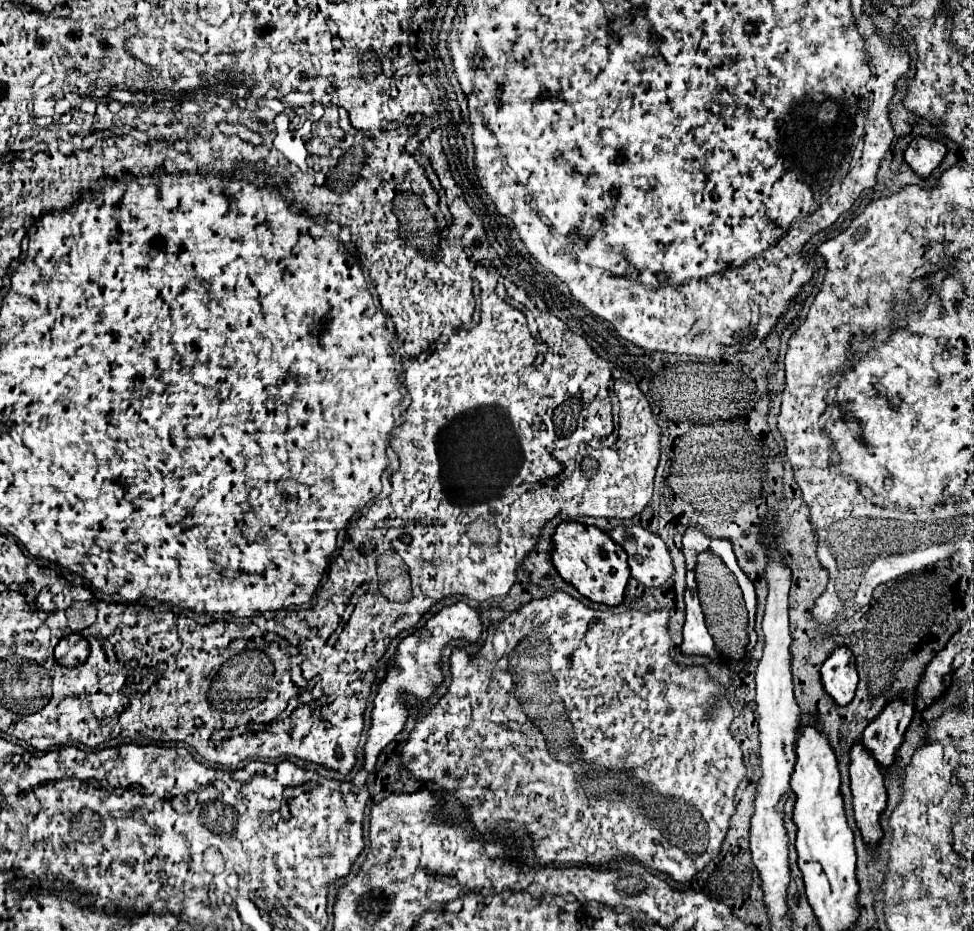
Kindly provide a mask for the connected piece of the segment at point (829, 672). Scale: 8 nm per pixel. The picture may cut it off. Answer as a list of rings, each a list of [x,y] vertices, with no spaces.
[[[838,647],[822,665],[822,685],[834,705],[848,705],[854,697],[858,683],[858,673],[854,665],[854,655],[848,647]]]

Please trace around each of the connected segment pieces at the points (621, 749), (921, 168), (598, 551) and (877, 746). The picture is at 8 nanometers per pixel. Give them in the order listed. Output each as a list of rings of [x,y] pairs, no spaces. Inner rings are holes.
[[[554,593],[552,597],[530,601],[518,611],[510,613],[502,623],[490,625],[488,639],[476,659],[470,659],[464,651],[456,649],[450,659],[452,685],[448,693],[438,701],[438,705],[420,721],[402,747],[402,767],[406,767],[418,781],[440,785],[444,791],[456,791],[456,797],[470,807],[470,819],[478,831],[498,829],[502,823],[514,823],[512,827],[526,827],[532,833],[536,859],[542,865],[548,863],[588,863],[596,867],[608,867],[610,859],[616,857],[634,857],[650,869],[668,873],[676,881],[688,881],[698,871],[702,871],[714,857],[718,857],[722,841],[728,831],[728,821],[734,813],[734,791],[744,779],[744,761],[742,751],[736,745],[730,725],[734,711],[728,705],[728,699],[718,701],[718,709],[710,705],[714,693],[724,693],[724,689],[714,683],[704,667],[680,667],[670,657],[670,635],[666,629],[668,609],[644,613],[628,611],[622,615],[606,617],[606,613],[596,613],[588,609],[578,599],[568,593]],[[496,631],[502,631],[506,637],[504,653],[496,653],[492,637]]]
[[[916,137],[910,143],[910,147],[904,151],[906,163],[922,179],[930,177],[944,157],[946,157],[946,147],[940,141],[926,139],[926,137]]]
[[[560,523],[554,535],[552,563],[564,577],[564,581],[572,583],[590,601],[610,607],[616,607],[624,601],[630,569],[624,549],[620,549],[620,545],[616,545],[608,533],[580,523]]]
[[[896,699],[876,717],[862,735],[862,745],[866,751],[876,759],[880,769],[888,769],[894,759],[896,751],[904,741],[904,733],[908,723],[912,721],[914,705],[906,703],[904,699]]]

